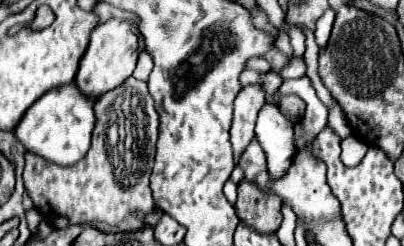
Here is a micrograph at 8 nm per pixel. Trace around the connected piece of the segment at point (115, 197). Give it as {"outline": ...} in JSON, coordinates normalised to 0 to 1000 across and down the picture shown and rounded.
{"outline":[[[319,313],[304,346],[265,370],[235,411],[235,524],[220,622],[176,679],[146,679],[106,654],[82,622],[62,622],[62,776],[82,809],[97,874],[141,931],[166,915],[295,915],[309,882],[349,866],[394,866],[384,841],[369,711],[384,646],[394,467],[364,337]]]}

